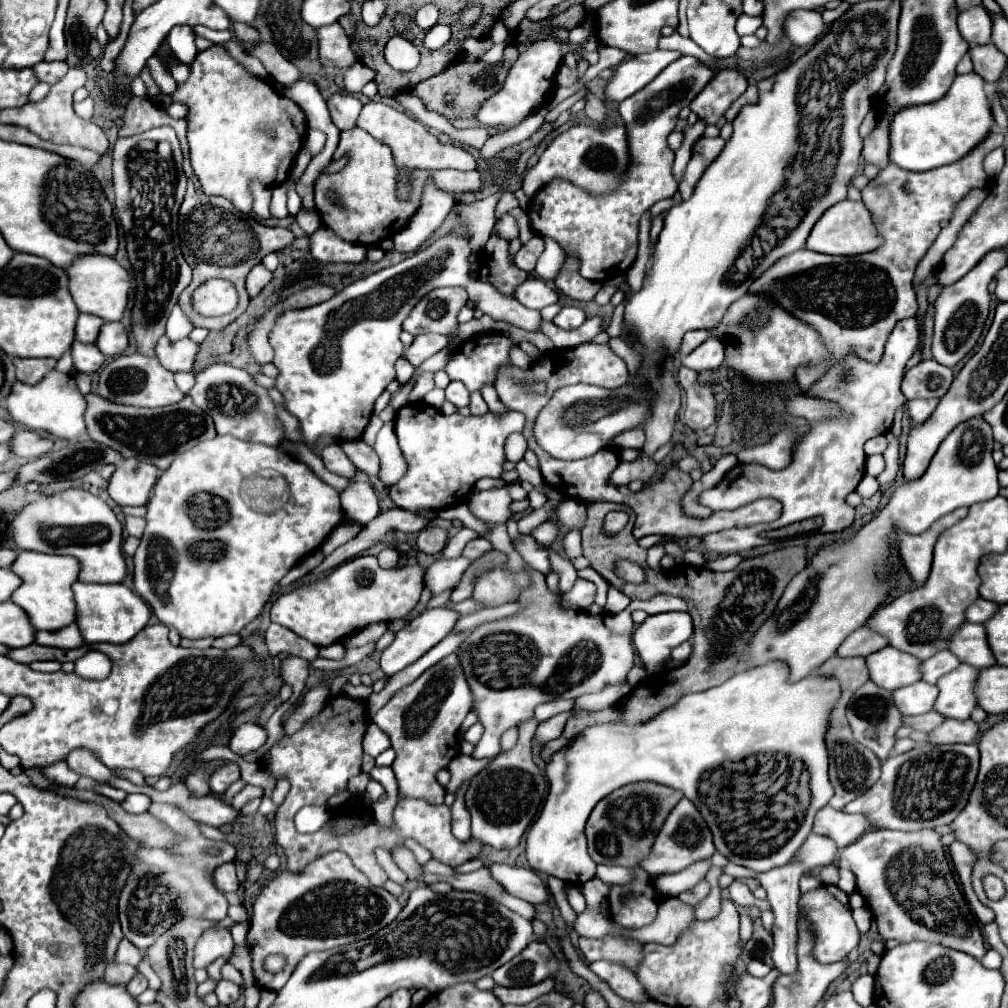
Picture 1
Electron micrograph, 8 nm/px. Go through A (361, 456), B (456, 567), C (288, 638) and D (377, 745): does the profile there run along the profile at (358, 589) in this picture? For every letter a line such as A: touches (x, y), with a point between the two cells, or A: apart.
A: apart
B: touches (423, 577)
C: touches (295, 633)
D: apart

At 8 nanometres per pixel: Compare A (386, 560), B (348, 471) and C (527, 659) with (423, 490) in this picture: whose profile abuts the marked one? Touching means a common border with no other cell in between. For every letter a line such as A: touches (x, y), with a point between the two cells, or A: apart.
A: apart
B: apart
C: touches (451, 506)

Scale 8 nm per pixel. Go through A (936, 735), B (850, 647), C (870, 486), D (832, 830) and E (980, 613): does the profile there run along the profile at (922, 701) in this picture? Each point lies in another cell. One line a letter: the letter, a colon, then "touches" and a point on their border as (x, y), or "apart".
A: apart
B: apart
C: apart
D: apart
E: apart

